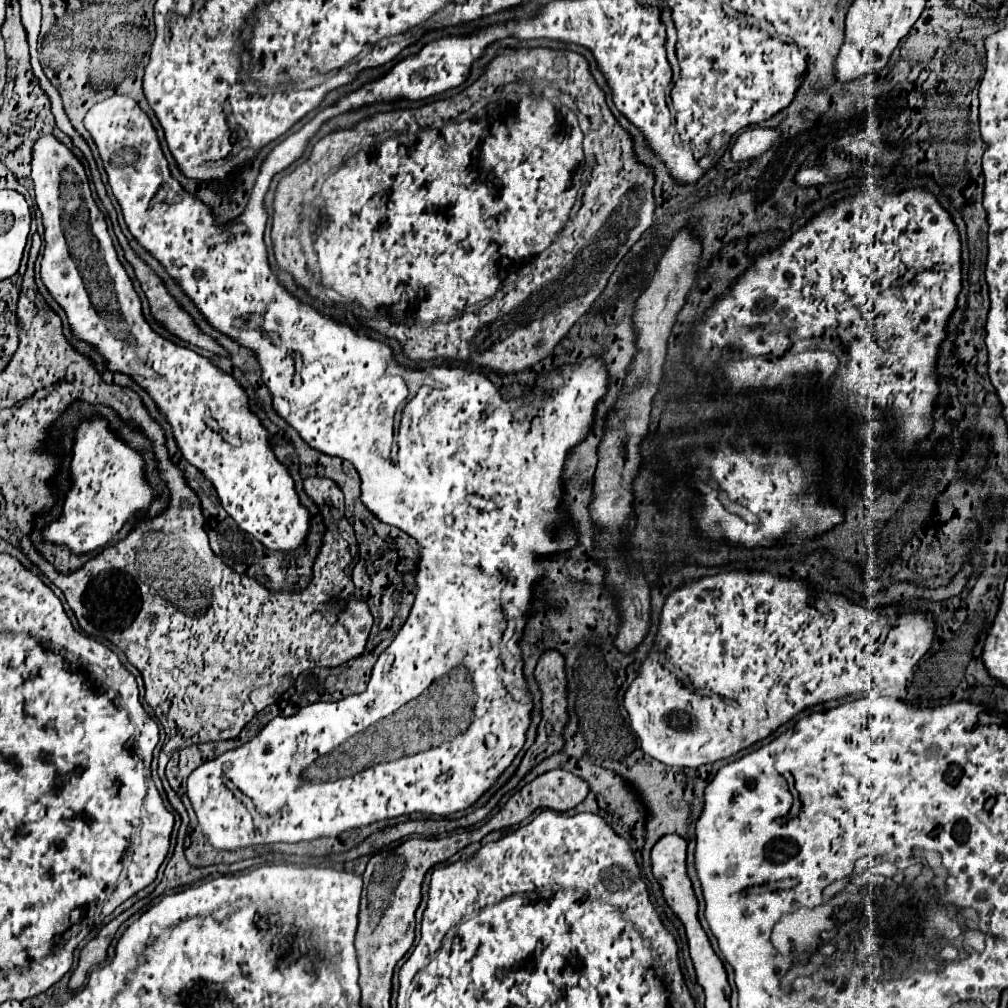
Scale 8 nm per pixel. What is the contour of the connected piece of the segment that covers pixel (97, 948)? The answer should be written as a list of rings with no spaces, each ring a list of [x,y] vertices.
[[[128,912],[116,916],[110,924],[106,924],[106,926],[100,930],[100,934],[98,934],[94,940],[90,940],[90,942],[84,946],[84,950],[80,952],[80,964],[78,964],[78,968],[74,970],[74,974],[72,974],[70,982],[68,982],[68,988],[70,988],[70,990],[78,990],[78,988],[84,984],[90,968],[96,966],[96,964],[102,964],[102,962],[108,958],[108,948],[110,948],[110,944],[112,944],[112,940],[114,940],[118,928],[126,922],[126,918],[128,918]]]

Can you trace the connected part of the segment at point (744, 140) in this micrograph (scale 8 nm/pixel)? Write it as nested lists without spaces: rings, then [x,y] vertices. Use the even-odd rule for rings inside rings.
[[[748,126],[736,136],[736,142],[730,146],[732,160],[752,160],[760,154],[768,152],[770,146],[782,136],[778,128],[764,128],[764,126]]]

